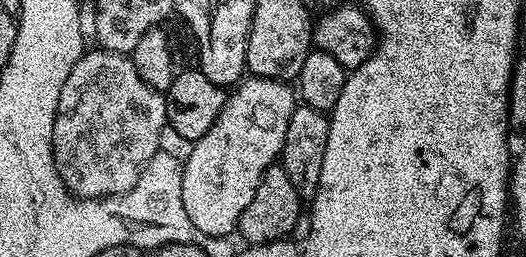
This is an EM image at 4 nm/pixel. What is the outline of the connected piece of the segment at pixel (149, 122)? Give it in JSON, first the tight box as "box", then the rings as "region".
{"box":[52,50,167,198],"region":[[[105,50],[83,51],[82,57],[72,66],[52,126],[54,165],[73,196],[79,198],[120,197],[136,186],[146,164],[160,148],[160,132],[167,126],[166,97],[152,90],[136,70],[133,59],[120,52]]]}

